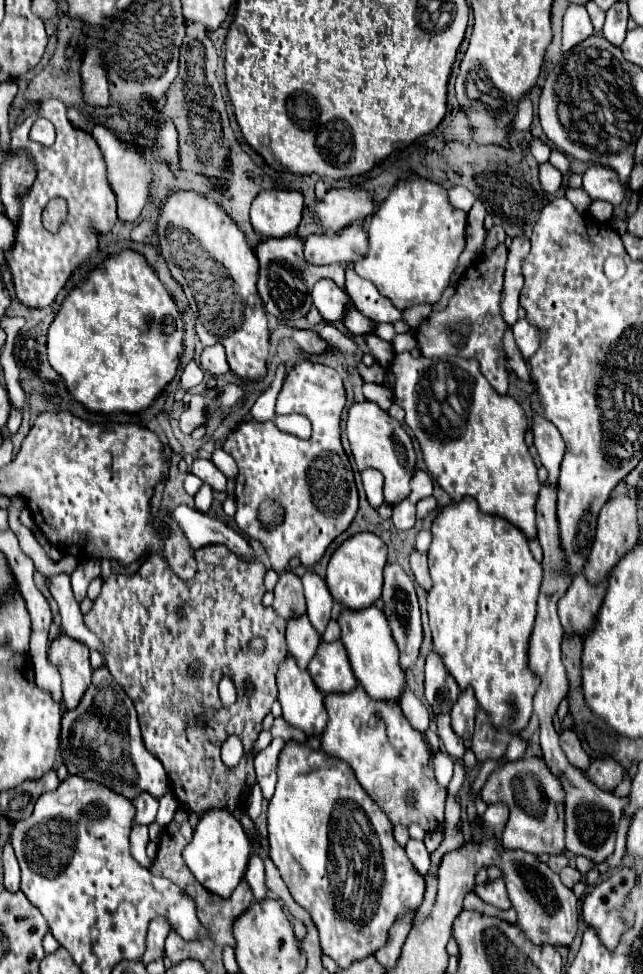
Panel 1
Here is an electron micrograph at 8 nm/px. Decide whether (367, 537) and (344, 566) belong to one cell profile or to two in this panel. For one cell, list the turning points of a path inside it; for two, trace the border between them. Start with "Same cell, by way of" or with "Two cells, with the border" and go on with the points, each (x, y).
Same cell, by way of (350, 564)

